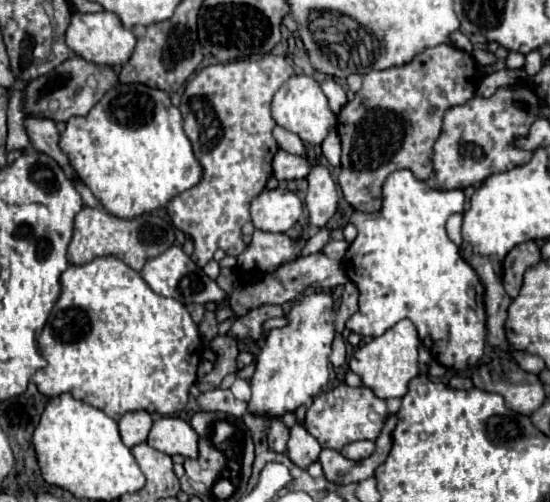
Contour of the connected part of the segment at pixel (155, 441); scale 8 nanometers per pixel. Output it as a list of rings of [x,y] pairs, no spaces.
[[[160,417],[154,421],[148,435],[148,445],[166,455],[196,457],[198,453],[196,431],[180,417]]]

